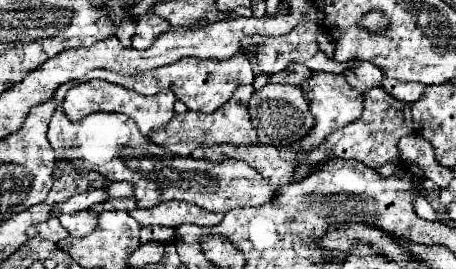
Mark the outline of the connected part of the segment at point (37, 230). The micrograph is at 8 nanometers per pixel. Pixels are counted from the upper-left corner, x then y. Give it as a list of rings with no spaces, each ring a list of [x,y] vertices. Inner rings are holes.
[[[51,217],[49,221],[31,225],[31,227],[27,229],[27,235],[29,235],[29,237],[51,239],[51,241],[61,241],[61,239],[65,239],[69,233],[67,233],[67,229],[63,229],[63,225],[59,223],[57,217]]]

